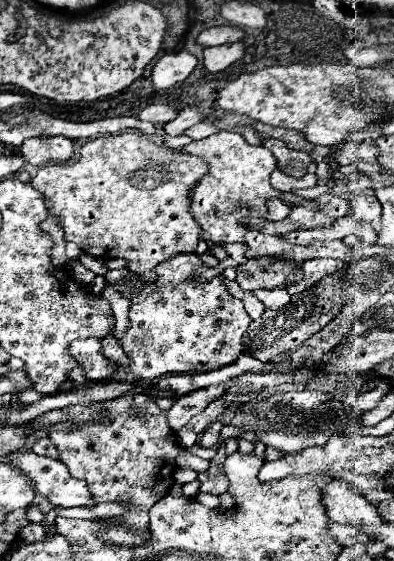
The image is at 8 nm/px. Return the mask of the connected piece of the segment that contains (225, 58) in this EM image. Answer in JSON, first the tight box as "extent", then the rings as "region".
{"extent":[203,42,245,74],"region":[[[241,42],[223,44],[223,46],[209,46],[203,52],[205,54],[205,68],[211,74],[219,74],[227,66],[231,66],[233,62],[243,58],[243,52],[245,52],[245,48],[243,48]]]}

